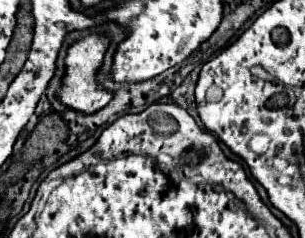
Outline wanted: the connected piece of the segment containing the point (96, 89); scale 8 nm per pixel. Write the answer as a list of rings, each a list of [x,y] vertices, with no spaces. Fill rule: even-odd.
[[[92,34],[92,36],[84,36],[84,38],[78,38],[66,52],[66,58],[64,58],[64,76],[62,76],[62,84],[60,88],[56,90],[56,98],[60,100],[62,106],[74,110],[74,112],[80,112],[80,114],[94,114],[98,110],[102,110],[112,98],[114,98],[114,92],[108,90],[106,86],[102,86],[98,80],[96,80],[96,74],[104,62],[104,54],[110,46],[110,38],[108,36],[102,36],[102,34]]]

